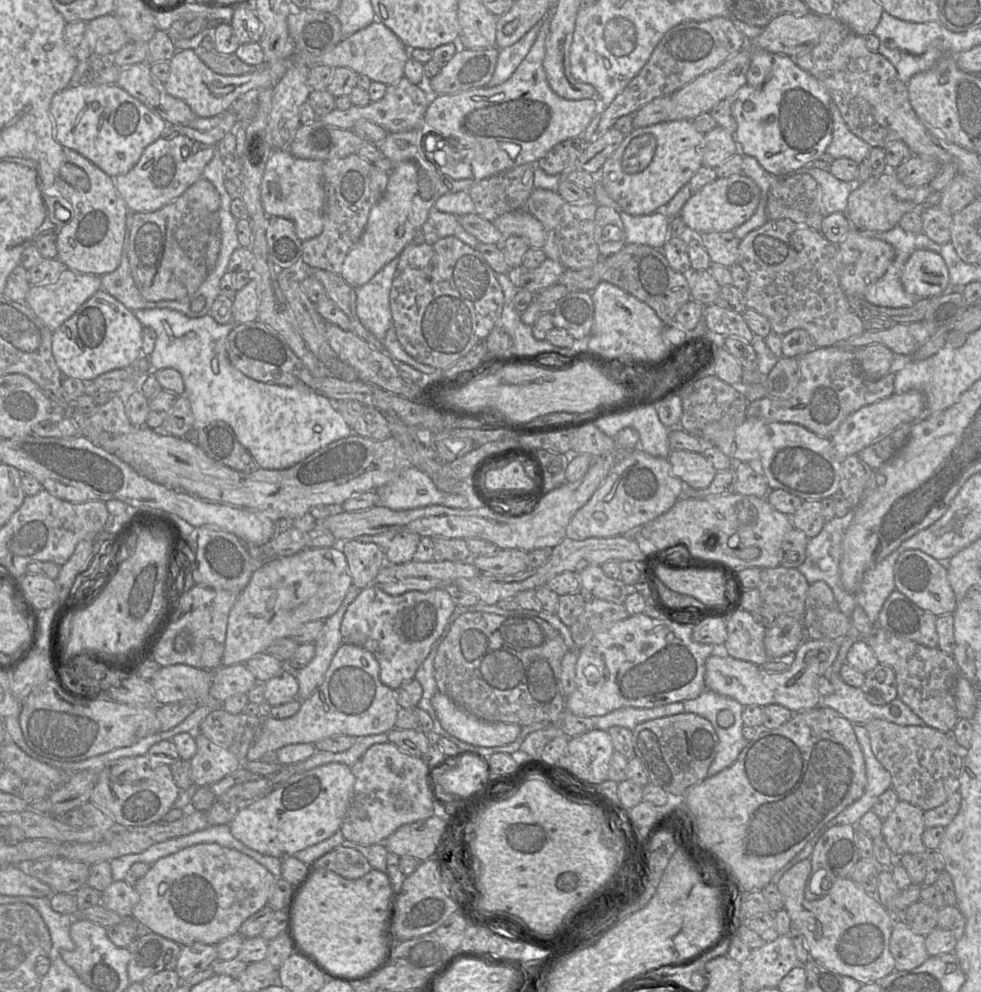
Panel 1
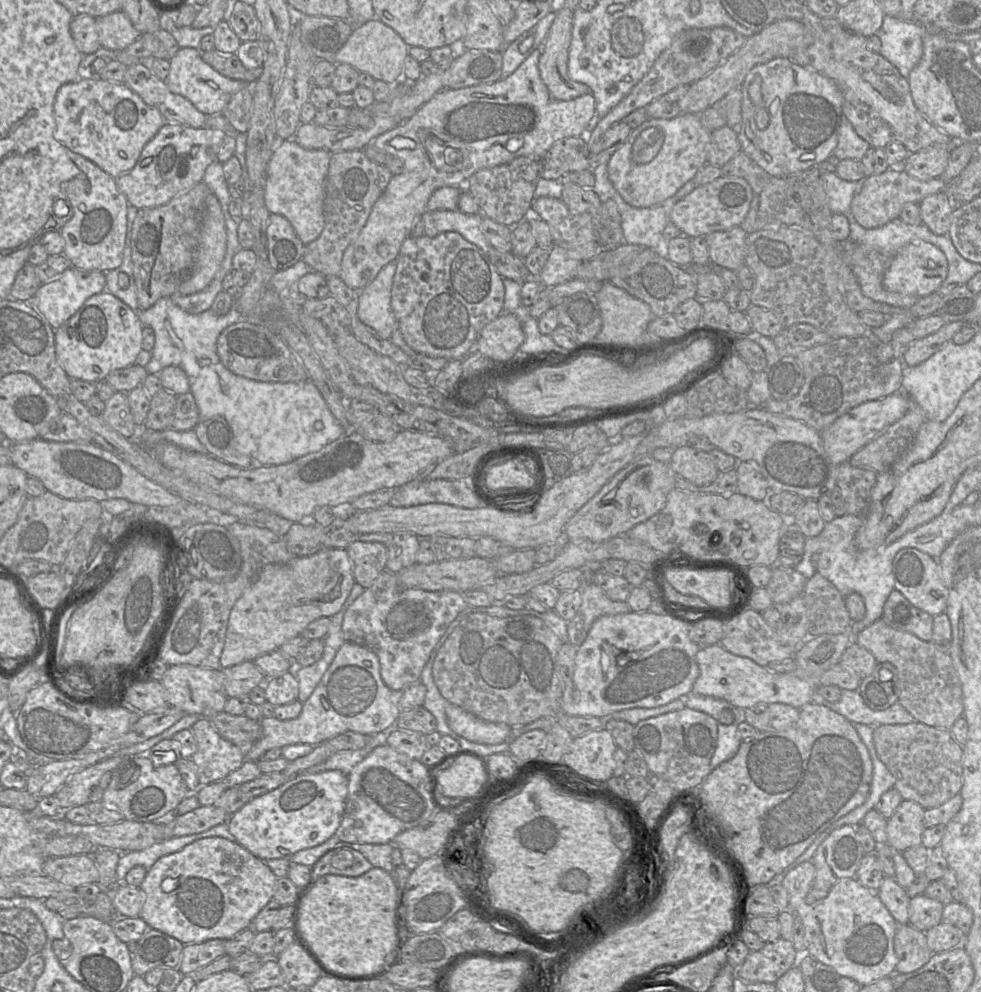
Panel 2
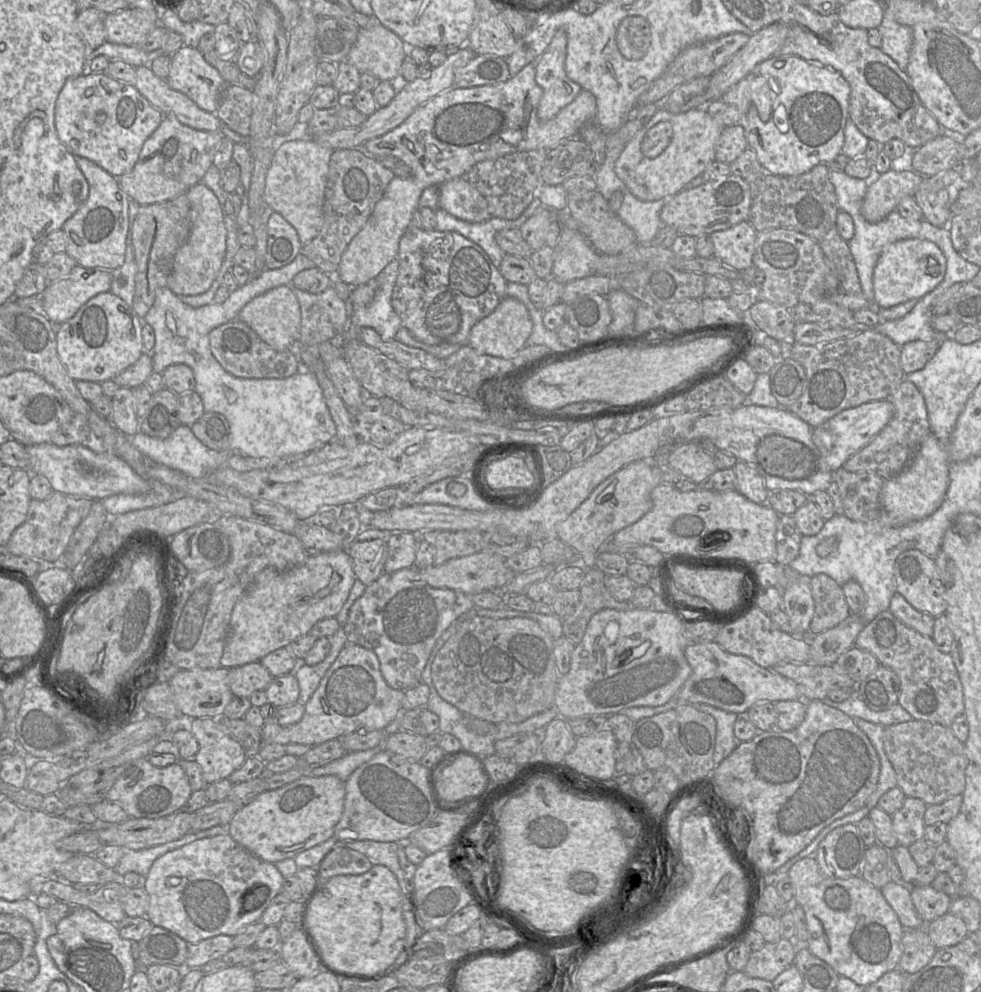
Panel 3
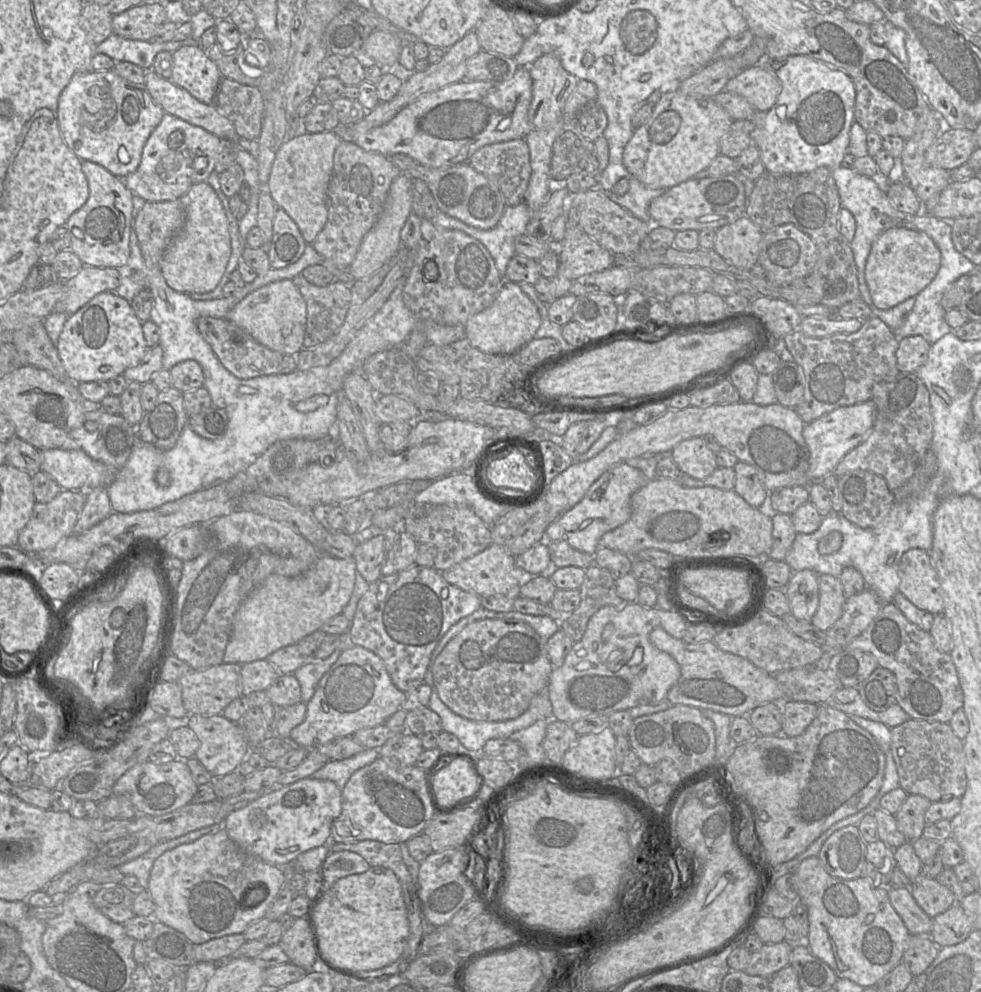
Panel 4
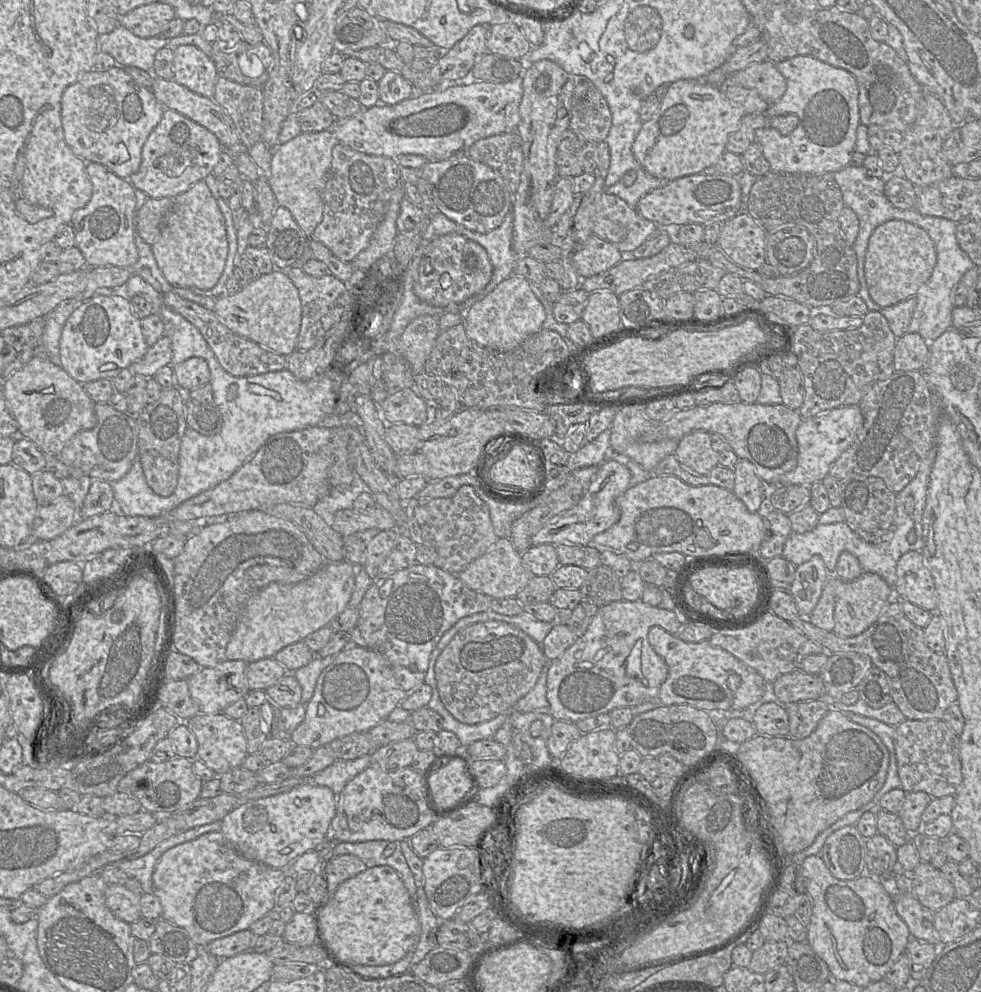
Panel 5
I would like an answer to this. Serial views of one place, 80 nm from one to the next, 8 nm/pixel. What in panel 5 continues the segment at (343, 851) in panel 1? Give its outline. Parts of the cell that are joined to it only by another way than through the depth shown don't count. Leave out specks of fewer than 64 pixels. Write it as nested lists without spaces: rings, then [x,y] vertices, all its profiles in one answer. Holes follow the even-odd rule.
[[[352,854],[339,855],[334,859],[330,859],[327,863],[327,894],[323,899],[328,902],[342,882],[366,869],[365,863]]]

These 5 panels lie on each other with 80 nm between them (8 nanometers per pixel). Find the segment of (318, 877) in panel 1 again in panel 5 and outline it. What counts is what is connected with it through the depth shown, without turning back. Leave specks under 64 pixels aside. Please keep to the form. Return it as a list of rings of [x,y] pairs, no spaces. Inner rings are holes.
[[[388,865],[367,868],[345,880],[318,914],[325,951],[342,964],[384,966],[414,952],[420,923],[410,896],[397,872]]]

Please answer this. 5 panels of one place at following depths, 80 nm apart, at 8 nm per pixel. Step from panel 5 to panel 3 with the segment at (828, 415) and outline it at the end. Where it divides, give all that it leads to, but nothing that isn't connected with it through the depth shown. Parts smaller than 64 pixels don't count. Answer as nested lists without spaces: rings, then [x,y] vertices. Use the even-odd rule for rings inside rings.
[[[887,400],[863,403],[845,409],[812,430],[812,440],[832,471],[836,471],[854,454],[867,446],[889,423],[894,415],[894,406]]]

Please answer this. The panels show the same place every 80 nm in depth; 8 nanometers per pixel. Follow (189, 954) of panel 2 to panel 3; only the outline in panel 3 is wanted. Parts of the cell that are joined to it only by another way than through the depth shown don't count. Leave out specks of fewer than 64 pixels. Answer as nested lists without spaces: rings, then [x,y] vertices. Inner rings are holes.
[[[218,935],[195,944],[188,944],[185,969],[200,968],[233,948],[233,937],[228,935]]]

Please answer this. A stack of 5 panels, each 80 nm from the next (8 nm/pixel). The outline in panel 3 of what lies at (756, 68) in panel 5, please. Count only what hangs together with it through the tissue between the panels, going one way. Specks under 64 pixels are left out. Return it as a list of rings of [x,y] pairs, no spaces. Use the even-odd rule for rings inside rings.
[[[749,73],[724,93],[720,99],[735,106],[741,114],[741,119],[753,105],[756,107],[760,119],[767,122],[771,117],[772,106],[779,93],[777,81],[774,78],[768,79],[770,85],[765,76]]]

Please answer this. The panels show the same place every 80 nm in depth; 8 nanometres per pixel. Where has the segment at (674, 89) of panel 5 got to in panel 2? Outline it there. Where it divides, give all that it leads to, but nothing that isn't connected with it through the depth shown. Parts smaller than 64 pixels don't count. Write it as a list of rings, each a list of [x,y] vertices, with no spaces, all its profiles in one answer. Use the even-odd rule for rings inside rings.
[[[681,113],[670,119],[647,119],[632,130],[625,143],[610,157],[607,163],[609,179],[629,205],[647,208],[659,204],[673,196],[689,180],[693,180],[695,174],[707,163],[710,138],[711,132],[703,127],[696,114]]]

